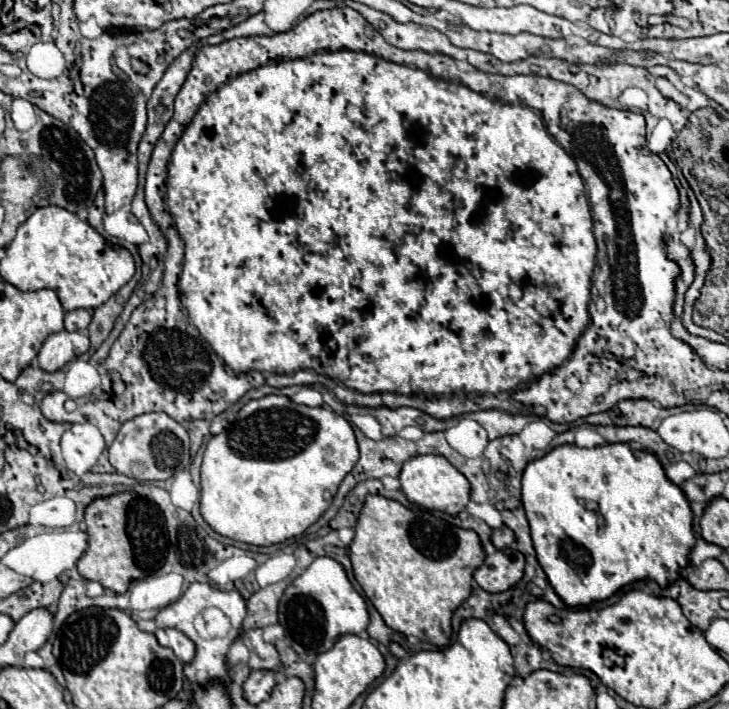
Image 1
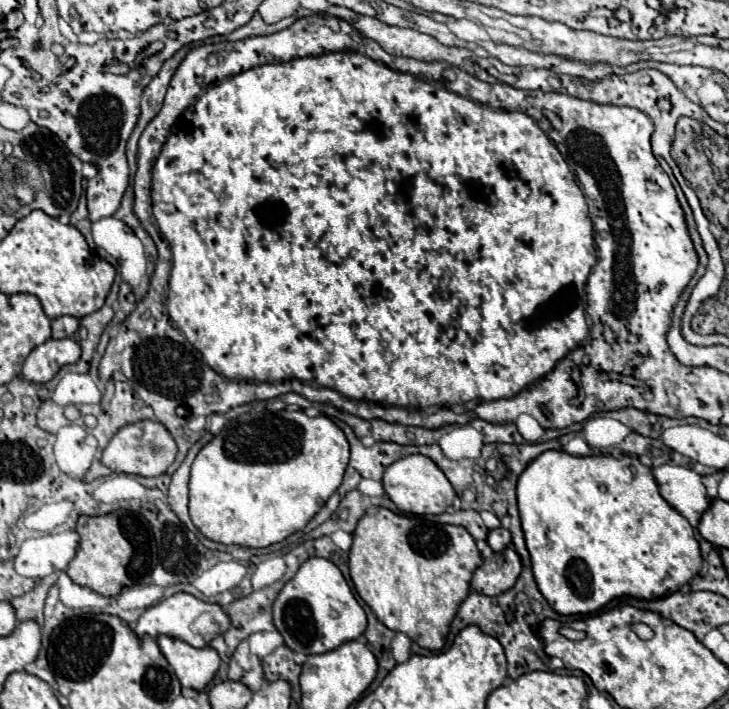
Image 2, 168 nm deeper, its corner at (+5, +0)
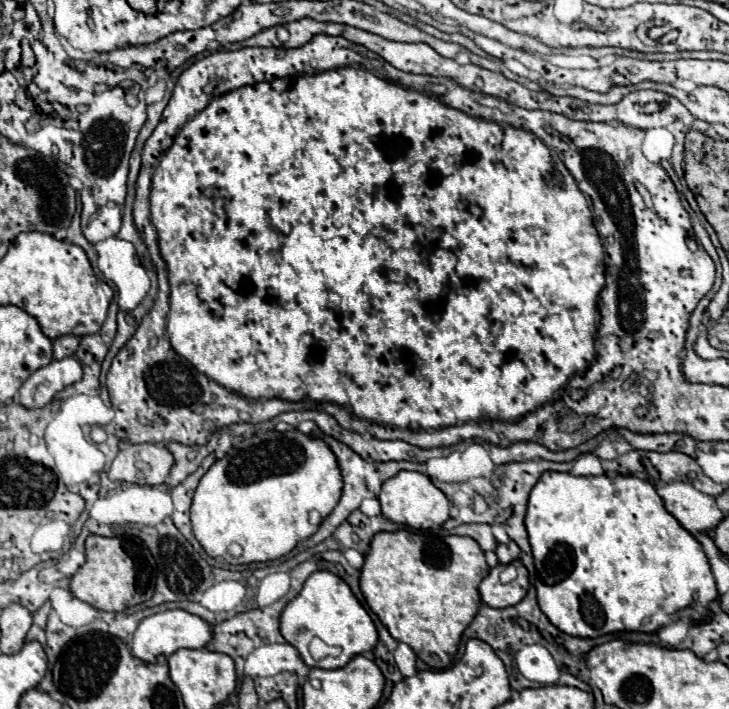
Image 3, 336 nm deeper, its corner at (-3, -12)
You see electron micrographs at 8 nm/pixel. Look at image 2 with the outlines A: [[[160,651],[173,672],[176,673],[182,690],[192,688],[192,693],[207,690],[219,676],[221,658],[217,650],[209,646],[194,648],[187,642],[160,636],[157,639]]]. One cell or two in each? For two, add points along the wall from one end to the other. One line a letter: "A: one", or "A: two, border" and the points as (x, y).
A: one

